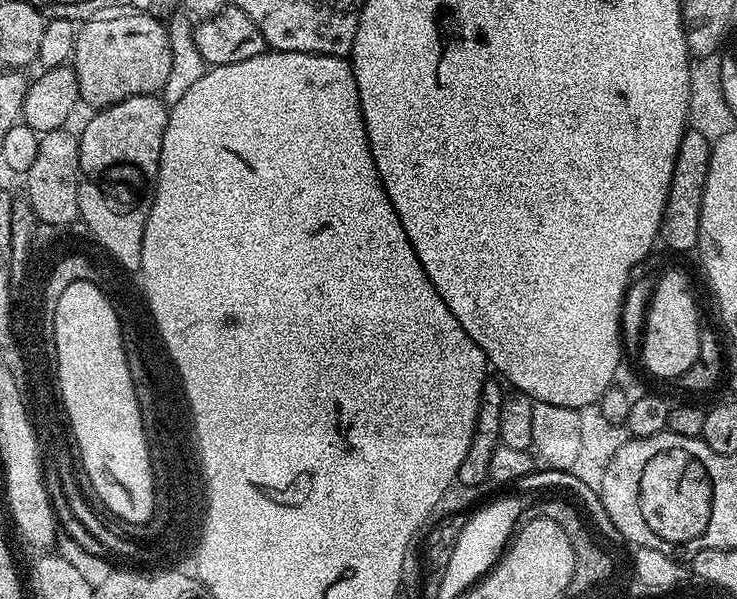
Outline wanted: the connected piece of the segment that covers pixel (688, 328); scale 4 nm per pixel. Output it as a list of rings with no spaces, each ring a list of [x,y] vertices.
[[[668,272],[656,284],[648,317],[644,320],[644,368],[660,380],[682,378],[698,358],[700,345],[700,308],[692,284],[684,272]]]

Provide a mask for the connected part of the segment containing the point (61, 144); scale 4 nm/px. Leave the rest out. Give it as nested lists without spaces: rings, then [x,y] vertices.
[[[63,127],[43,133],[34,164],[26,172],[26,199],[41,225],[68,226],[80,215],[80,137],[68,131]]]

